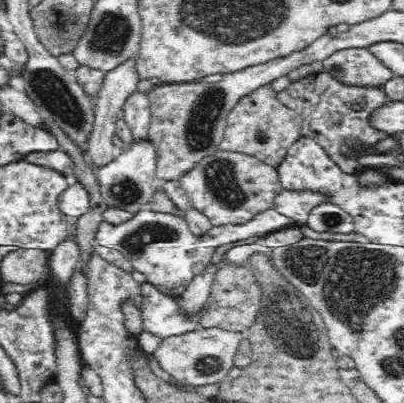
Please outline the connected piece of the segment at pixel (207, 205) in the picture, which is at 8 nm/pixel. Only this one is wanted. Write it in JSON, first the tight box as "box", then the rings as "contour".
{"box":[179,149,284,225],"contour":[[[220,149],[199,160],[190,172],[179,178],[192,208],[207,216],[213,225],[245,223],[258,213],[272,209],[273,198],[284,190],[279,180],[277,169],[264,161]]]}

